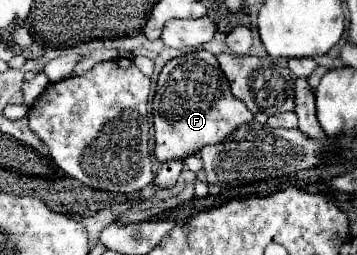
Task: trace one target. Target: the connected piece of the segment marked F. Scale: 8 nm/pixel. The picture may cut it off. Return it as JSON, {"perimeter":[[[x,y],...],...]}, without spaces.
{"perimeter":[[[192,51],[192,53],[180,55],[164,65],[164,69],[160,71],[160,77],[158,77],[158,85],[156,85],[152,115],[154,115],[154,131],[156,131],[156,135],[154,135],[154,139],[156,139],[154,159],[158,163],[176,161],[176,159],[186,161],[188,157],[198,155],[200,149],[206,145],[224,143],[238,127],[248,125],[254,119],[252,111],[230,93],[228,79],[220,71],[216,55],[210,51]]]}

